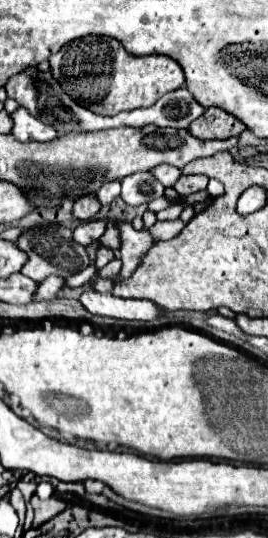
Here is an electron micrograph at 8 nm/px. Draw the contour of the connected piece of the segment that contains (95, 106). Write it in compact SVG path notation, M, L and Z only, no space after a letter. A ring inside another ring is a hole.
M87 35L81 39L73 39L53 57L49 57L51 75L63 85L63 91L69 93L79 105L85 105L93 113L101 115L117 115L121 111L131 111L139 107L149 107L157 97L163 97L167 91L173 91L185 85L183 69L177 61L165 55L129 55L117 39L105 39L97 35ZM91 49L109 49L109 55L99 65L95 63L99 57L91 57Z

